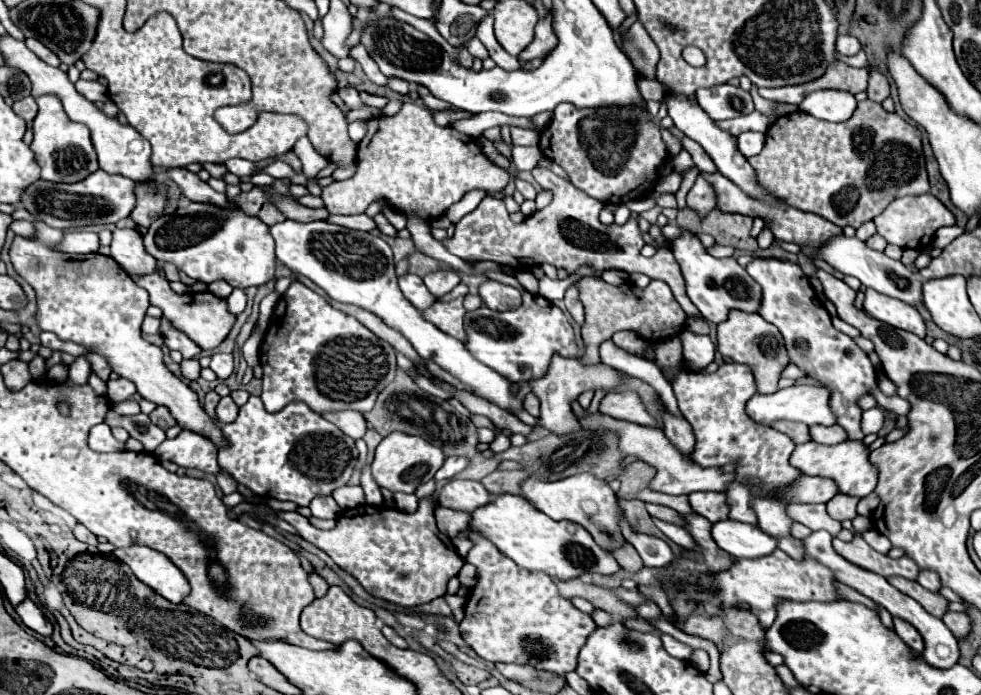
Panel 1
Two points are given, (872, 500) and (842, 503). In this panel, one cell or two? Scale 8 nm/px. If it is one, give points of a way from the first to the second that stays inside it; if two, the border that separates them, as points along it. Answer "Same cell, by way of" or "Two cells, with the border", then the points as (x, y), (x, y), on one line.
Two cells, with the border (858, 515), (856, 507), (858, 506), (858, 503), (860, 501), (859, 499)

